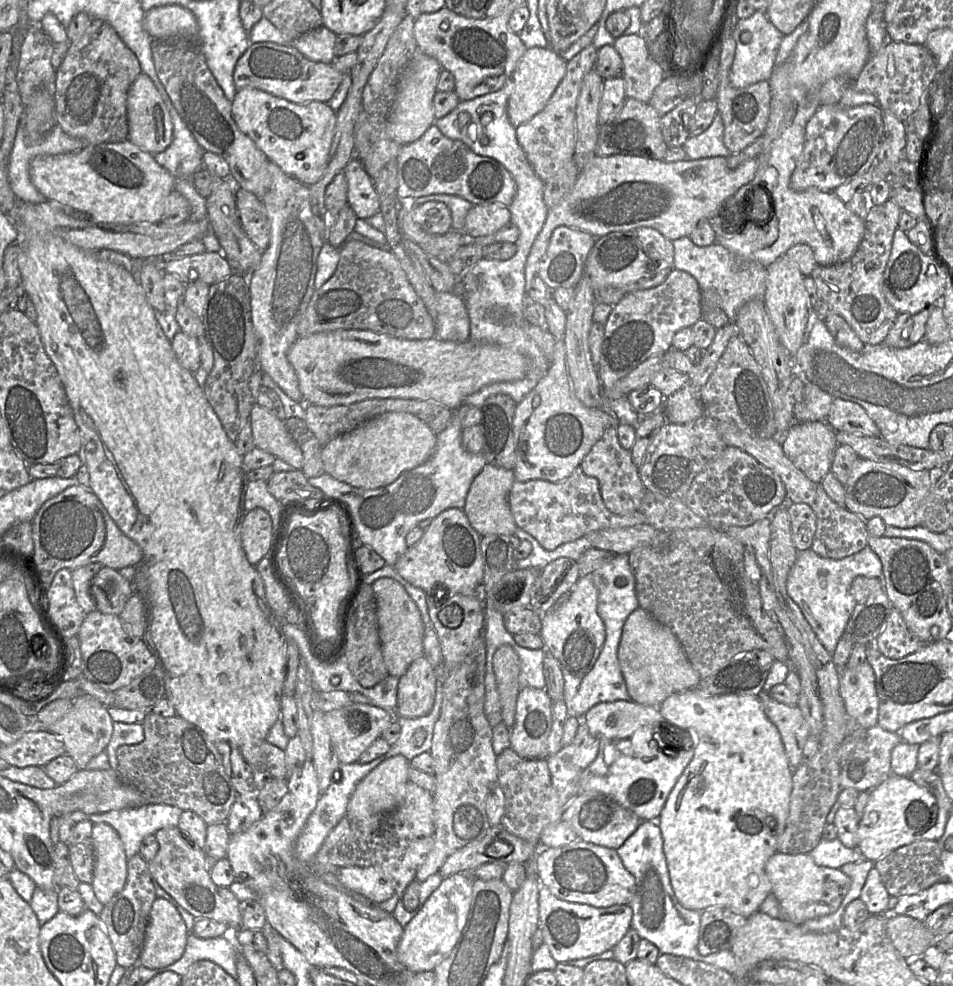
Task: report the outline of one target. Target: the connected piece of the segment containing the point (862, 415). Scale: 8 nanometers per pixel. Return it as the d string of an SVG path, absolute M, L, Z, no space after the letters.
M834 398L826 422L836 432L848 432L864 436L880 436L876 423L859 404Z

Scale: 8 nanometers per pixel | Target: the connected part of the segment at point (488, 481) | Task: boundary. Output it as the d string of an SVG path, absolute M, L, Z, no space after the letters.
M488 463L473 479L463 510L471 526L481 537L515 534L517 525L508 501L514 481L513 470Z

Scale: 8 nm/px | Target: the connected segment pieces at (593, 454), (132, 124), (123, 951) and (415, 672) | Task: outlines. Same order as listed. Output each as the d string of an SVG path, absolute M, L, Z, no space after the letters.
M616 426L604 431L601 438L586 454L580 467L587 476L598 481L602 500L612 513L625 516L640 512L645 488L640 480L638 468L633 463L631 451L624 449L619 443Z
M141 72L132 83L126 100L128 137L127 139L140 149L156 154L164 151L171 143L173 124L169 111L151 78Z
M140 853L128 859L127 867L124 888L104 905L99 917L115 951L117 964L130 970L139 963L150 910L157 895L155 880L149 871L148 862Z
M425 655L414 660L399 677L395 714L399 717L418 718L427 715L434 704L437 668Z

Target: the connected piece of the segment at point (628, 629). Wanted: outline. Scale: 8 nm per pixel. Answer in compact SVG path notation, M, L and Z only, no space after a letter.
M640 607L624 624L618 660L630 700L638 704L658 706L668 696L696 688L701 681L675 635Z

